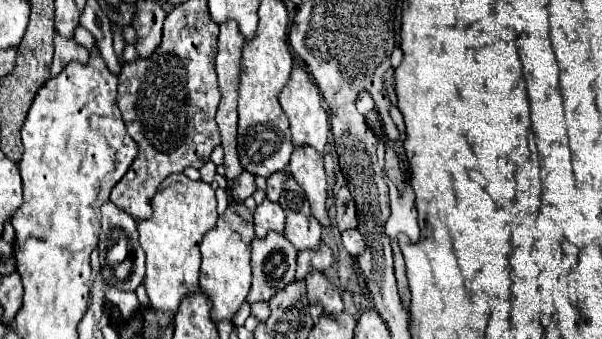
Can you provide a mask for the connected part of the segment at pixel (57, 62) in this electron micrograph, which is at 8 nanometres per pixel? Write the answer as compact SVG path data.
M57 34L55 36L55 58L53 58L53 66L51 66L51 76L57 76L73 60L87 64L89 50L85 46L79 46L75 40L59 38L59 34Z

